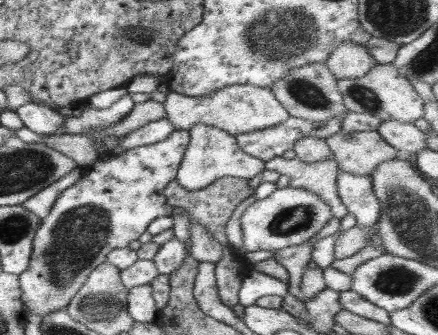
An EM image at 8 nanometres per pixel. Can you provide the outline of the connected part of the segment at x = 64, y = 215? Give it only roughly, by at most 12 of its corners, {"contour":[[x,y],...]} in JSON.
{"contour":[[189,131],[98,156],[59,194],[19,275],[65,308],[113,249],[171,214]]}

